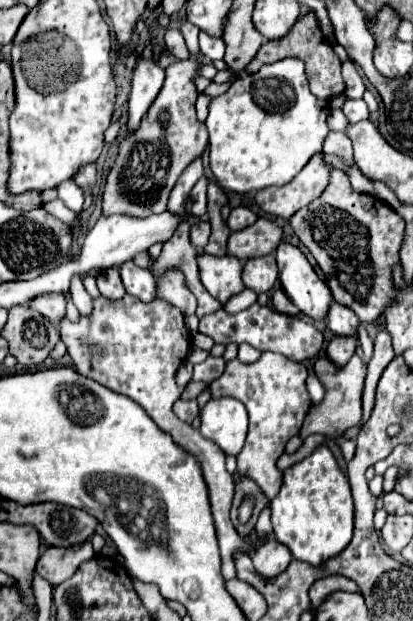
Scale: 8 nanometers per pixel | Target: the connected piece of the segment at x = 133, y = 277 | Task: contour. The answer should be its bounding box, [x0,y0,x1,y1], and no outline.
[119,260,157,302]

